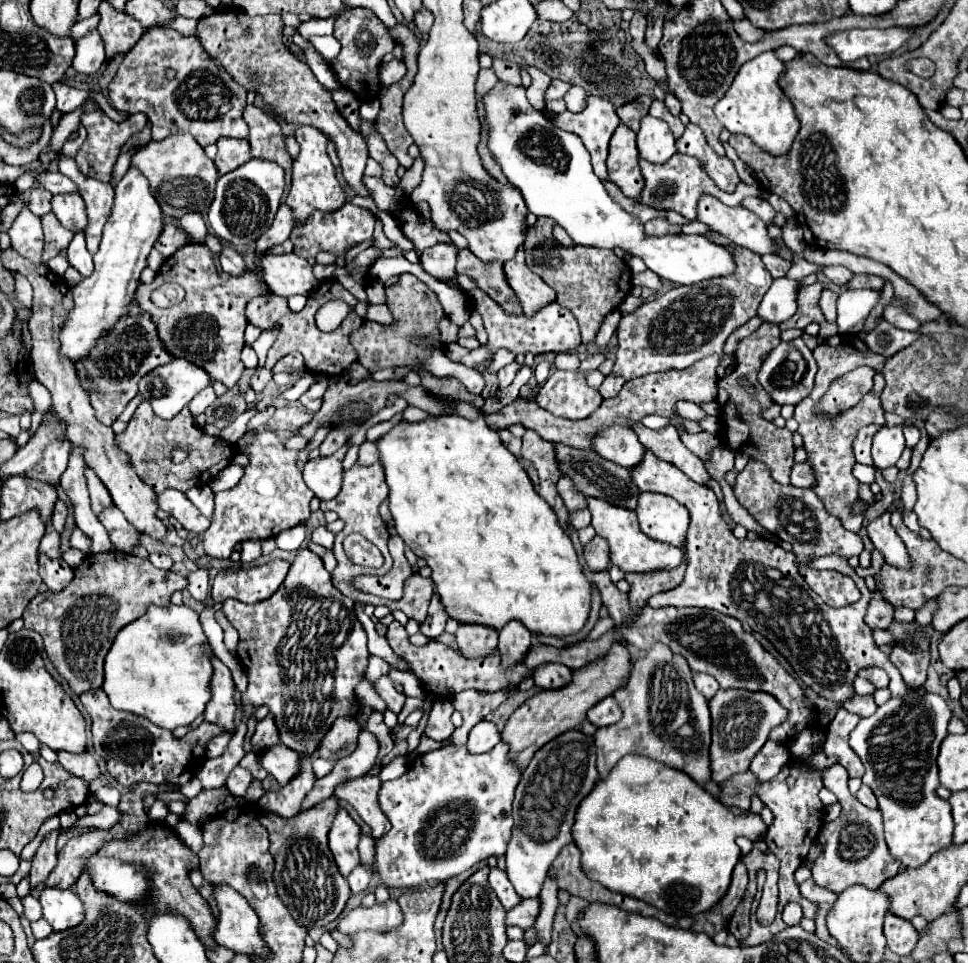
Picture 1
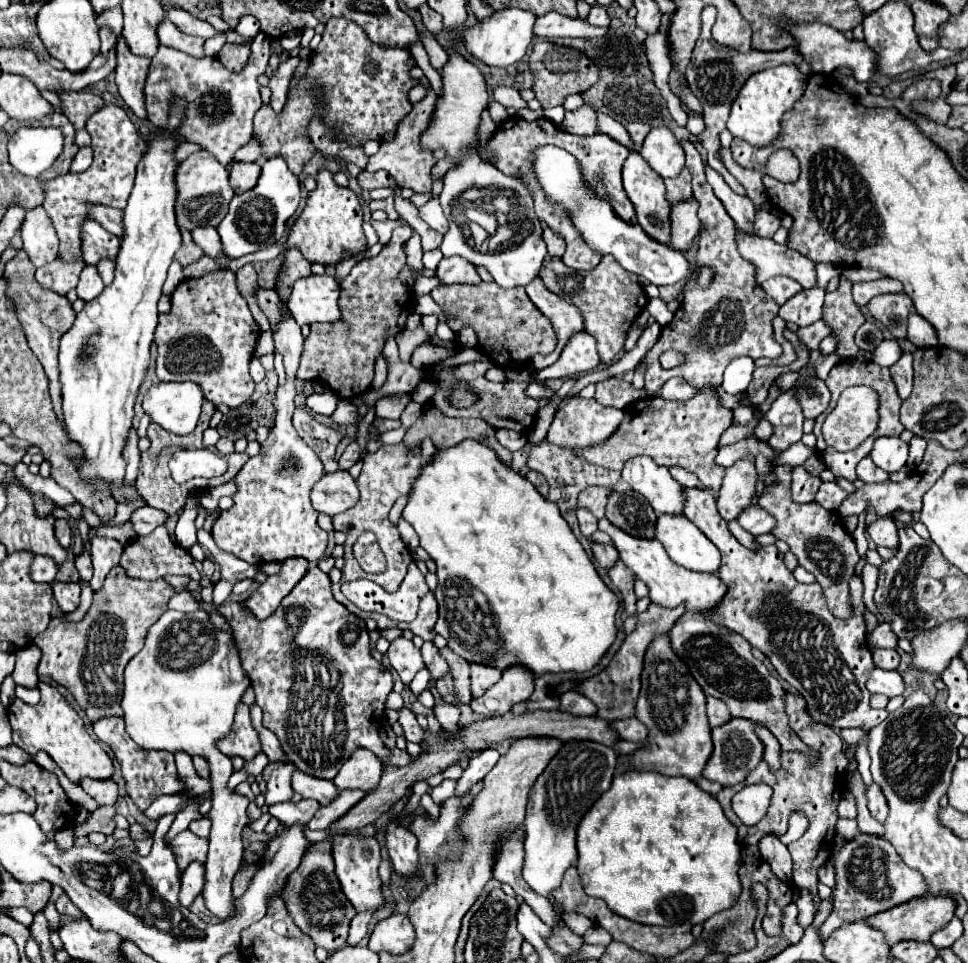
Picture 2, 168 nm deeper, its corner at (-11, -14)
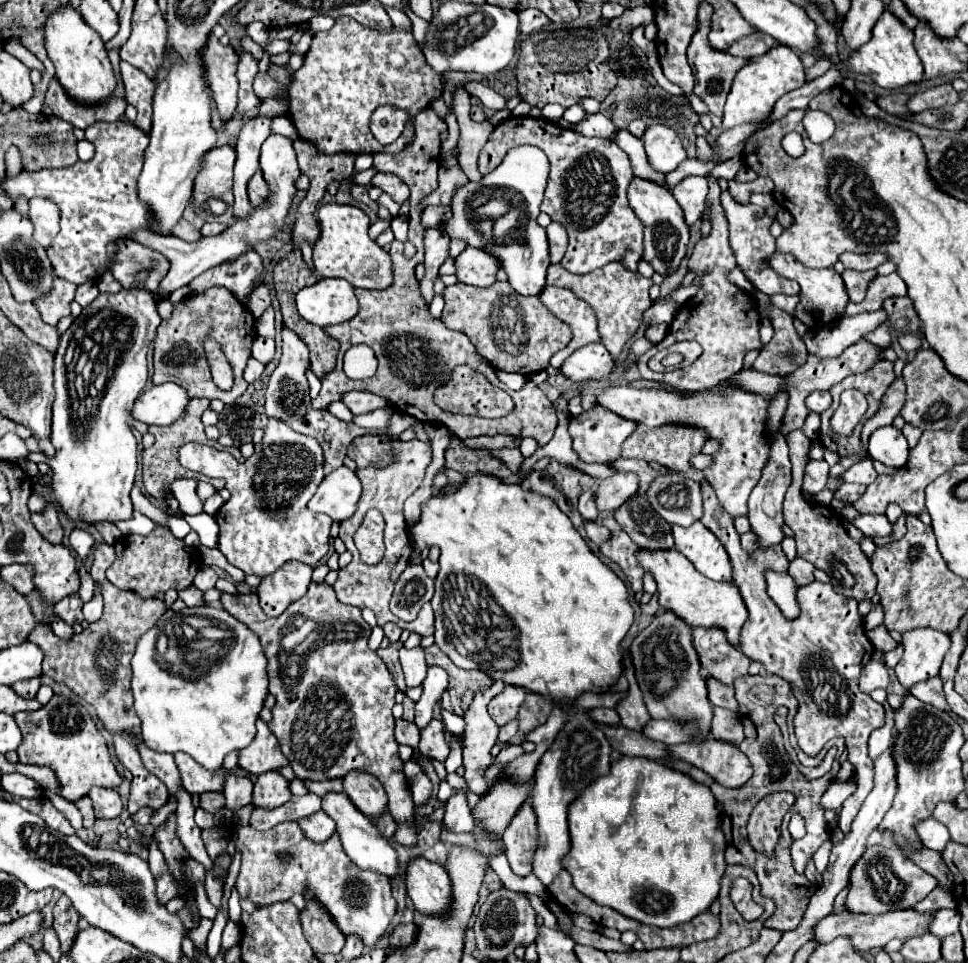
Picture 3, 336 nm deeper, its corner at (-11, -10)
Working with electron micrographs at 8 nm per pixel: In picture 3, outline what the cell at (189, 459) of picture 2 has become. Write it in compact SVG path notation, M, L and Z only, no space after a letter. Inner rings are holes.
M271 417L263 441L245 463L235 463L227 451L201 443L179 447L179 463L187 471L225 479L231 499L217 511L219 545L227 561L247 575L269 575L285 561L301 561L315 567L329 551L329 515L311 513L307 501L323 481L323 451L317 439L301 435L289 423Z

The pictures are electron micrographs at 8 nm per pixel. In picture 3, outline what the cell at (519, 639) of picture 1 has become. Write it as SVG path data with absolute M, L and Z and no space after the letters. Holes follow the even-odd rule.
M505 685L505 689L499 695L495 695L487 705L487 711L489 711L491 719L499 727L509 723L517 715L521 703L525 701L525 695L527 695L525 689L515 687L515 685Z

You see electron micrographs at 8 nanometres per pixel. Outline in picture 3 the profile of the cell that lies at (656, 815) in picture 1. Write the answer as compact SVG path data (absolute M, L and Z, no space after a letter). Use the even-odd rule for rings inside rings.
M623 757L615 763L611 763L611 773L597 779L597 783L593 783L593 787L587 787L581 793L581 797L577 797L577 803L573 803L573 807L569 807L569 833L571 833L571 851L563 859L563 867L571 873L573 885L583 895L593 899L595 903L607 905L607 907L619 911L621 915L627 915L639 923L647 923L647 925L655 925L655 927L673 927L677 923L685 923L689 919L697 917L699 913L705 913L711 907L711 903L719 897L721 879L723 879L723 873L727 867L727 863L725 863L727 843L725 843L725 833L721 831L721 817L719 817L715 797L709 787L705 787L705 785L693 781L689 775L669 769L657 761L651 761L645 757Z

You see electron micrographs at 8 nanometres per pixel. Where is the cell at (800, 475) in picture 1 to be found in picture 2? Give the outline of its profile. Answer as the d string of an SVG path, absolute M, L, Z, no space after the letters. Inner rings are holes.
M823 483L815 495L815 501L825 509L835 511L847 497L849 497L849 493L845 489L841 489L837 483Z

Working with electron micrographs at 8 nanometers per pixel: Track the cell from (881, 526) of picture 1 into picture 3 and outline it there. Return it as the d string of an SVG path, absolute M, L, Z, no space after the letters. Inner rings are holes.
M859 515L853 519L853 525L865 533L865 537L887 537L891 535L893 525L885 515Z

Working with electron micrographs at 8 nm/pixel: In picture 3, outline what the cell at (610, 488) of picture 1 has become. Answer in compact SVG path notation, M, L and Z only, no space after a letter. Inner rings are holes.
M645 495L629 497L615 513L615 521L641 549L671 549L671 525L661 519Z

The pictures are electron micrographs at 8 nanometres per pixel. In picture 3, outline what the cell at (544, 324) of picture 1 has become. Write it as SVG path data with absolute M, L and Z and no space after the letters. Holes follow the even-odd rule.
M589 343L573 351L573 355L569 355L569 359L561 365L559 371L567 379L583 383L589 379L605 379L611 373L613 365L613 357L601 343Z

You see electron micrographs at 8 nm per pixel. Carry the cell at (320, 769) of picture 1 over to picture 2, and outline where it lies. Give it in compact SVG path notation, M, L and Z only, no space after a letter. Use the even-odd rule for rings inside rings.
M301 799L299 803L287 801L287 803L277 803L269 807L271 817L275 817L283 825L307 825L315 811L319 809L319 803L313 799Z

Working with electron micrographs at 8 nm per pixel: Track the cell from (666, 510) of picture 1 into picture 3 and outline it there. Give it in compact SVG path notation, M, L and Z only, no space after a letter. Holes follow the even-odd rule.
M699 521L689 527L671 527L675 549L681 551L699 573L715 581L731 581L729 555L719 543L719 539Z

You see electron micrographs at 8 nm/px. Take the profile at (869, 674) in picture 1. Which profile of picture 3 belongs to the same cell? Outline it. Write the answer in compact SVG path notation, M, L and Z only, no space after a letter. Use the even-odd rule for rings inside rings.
M871 659L861 671L859 689L863 693L871 693L873 689L887 689L887 685L889 685L889 671L885 663Z

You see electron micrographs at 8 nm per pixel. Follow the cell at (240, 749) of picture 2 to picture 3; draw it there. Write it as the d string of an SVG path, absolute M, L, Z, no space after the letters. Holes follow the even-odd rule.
M257 719L257 735L249 747L239 751L239 767L249 773L261 775L283 765L287 765L287 759L279 749L277 737L273 737L263 719Z

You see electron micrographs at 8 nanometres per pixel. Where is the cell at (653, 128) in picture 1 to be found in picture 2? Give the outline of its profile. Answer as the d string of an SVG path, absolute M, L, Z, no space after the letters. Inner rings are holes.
M653 127L645 137L639 153L663 179L677 177L685 167L685 151L667 127Z

